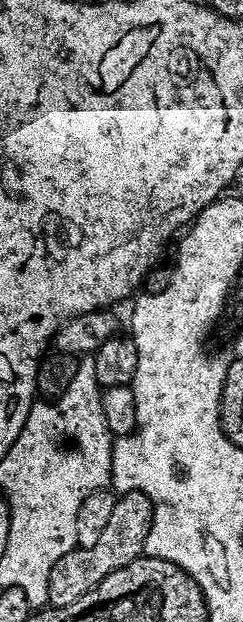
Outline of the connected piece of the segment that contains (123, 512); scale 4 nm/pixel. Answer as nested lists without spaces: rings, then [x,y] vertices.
[[[135,490],[129,494],[121,494],[114,504],[114,513],[110,515],[110,520],[106,523],[106,528],[102,532],[102,537],[94,544],[94,548],[74,549],[66,552],[54,568],[50,568],[50,580],[46,583],[46,595],[52,606],[65,606],[74,604],[86,592],[93,590],[110,572],[130,564],[135,558],[144,554],[146,536],[152,527],[152,501],[150,496]]]

